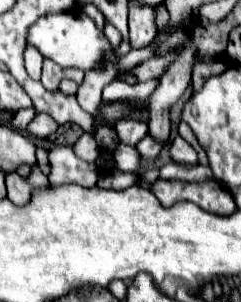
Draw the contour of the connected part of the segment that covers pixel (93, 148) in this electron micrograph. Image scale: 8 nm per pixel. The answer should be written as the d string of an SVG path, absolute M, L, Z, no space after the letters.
M83 134L83 136L75 142L73 150L75 150L75 154L77 154L81 160L85 160L85 162L95 162L95 158L99 156L99 148L97 148L97 142L95 142L93 134Z

